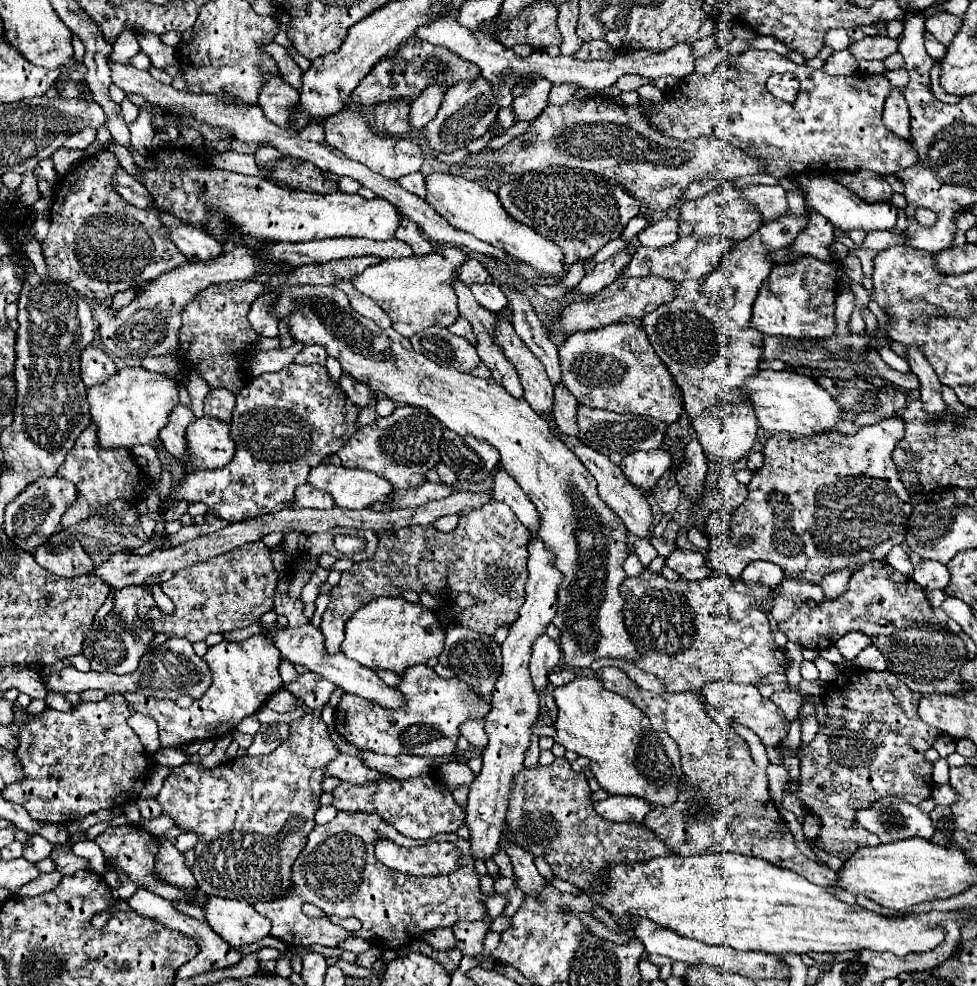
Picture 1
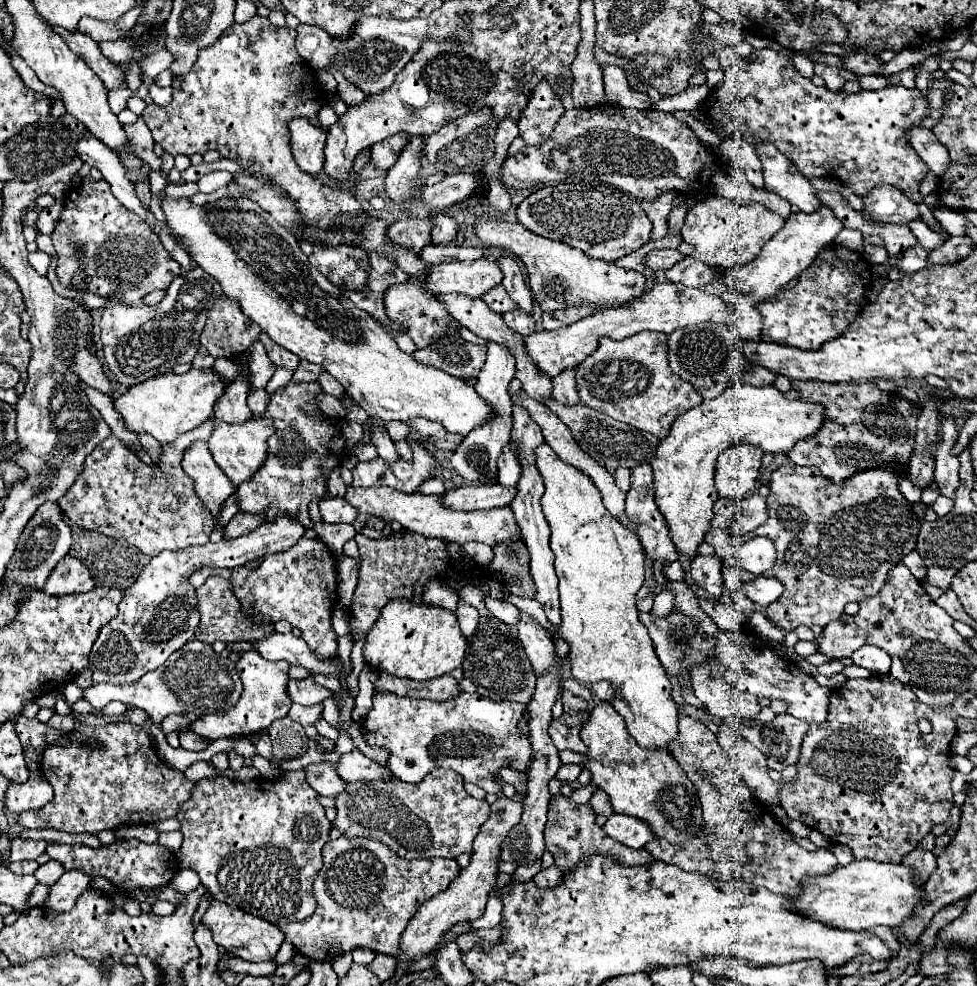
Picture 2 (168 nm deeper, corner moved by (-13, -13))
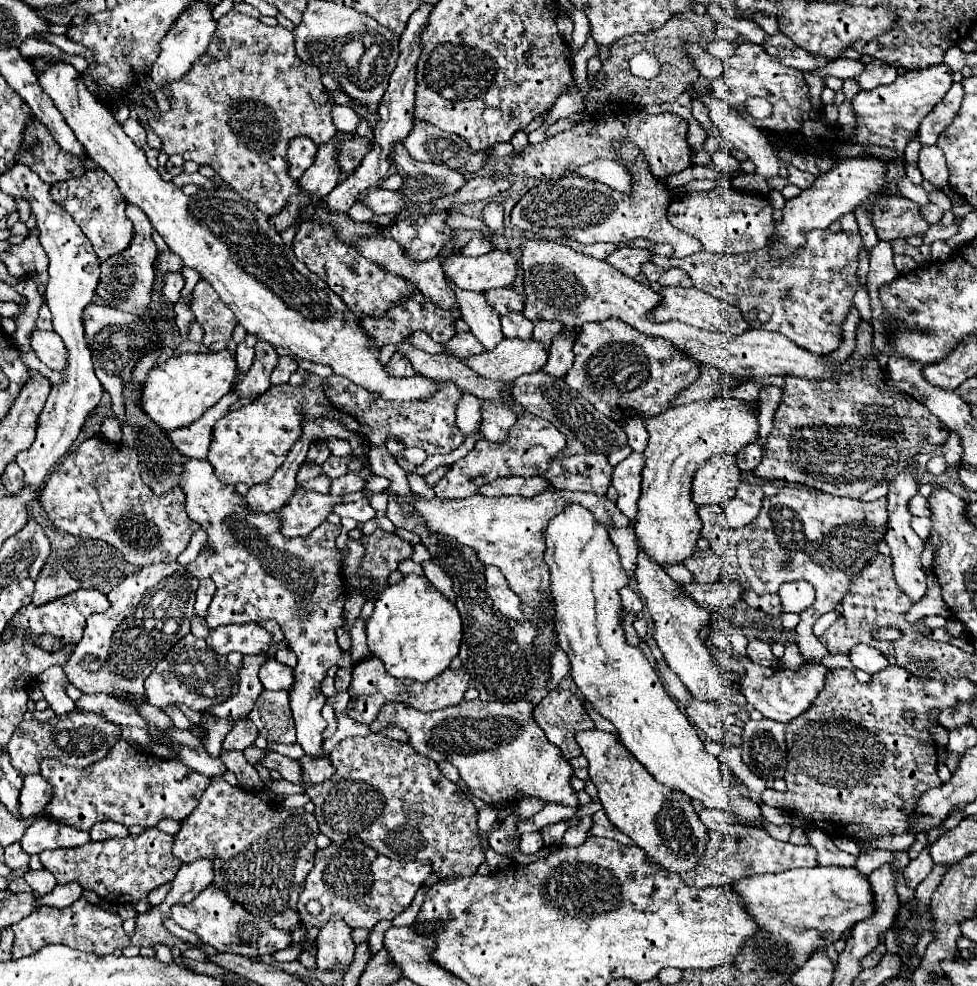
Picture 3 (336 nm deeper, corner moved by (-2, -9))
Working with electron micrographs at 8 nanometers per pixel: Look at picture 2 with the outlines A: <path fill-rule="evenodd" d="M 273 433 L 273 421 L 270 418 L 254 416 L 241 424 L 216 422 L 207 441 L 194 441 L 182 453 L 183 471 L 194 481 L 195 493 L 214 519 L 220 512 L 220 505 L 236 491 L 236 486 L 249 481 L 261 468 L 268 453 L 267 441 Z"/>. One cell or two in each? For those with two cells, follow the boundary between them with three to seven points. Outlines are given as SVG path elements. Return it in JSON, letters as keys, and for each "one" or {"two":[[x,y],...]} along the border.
{"A":{"two":[[207,441],[207,448],[214,462],[236,485]]}}

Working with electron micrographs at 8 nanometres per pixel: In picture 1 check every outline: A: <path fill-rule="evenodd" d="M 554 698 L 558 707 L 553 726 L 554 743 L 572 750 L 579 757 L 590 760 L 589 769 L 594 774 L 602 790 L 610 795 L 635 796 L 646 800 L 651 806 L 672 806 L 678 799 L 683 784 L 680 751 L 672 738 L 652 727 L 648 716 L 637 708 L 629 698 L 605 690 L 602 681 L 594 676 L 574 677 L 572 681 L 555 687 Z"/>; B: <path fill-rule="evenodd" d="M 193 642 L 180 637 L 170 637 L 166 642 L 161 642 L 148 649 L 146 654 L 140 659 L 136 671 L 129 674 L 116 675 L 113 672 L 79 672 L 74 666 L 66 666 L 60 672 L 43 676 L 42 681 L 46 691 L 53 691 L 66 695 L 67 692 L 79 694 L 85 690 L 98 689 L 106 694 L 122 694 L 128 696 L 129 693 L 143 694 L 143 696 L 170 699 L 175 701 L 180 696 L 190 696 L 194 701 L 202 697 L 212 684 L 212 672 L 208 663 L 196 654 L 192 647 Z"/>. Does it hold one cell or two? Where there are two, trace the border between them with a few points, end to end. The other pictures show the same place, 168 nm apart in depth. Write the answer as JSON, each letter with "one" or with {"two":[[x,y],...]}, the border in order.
{"A":"one","B":"one"}

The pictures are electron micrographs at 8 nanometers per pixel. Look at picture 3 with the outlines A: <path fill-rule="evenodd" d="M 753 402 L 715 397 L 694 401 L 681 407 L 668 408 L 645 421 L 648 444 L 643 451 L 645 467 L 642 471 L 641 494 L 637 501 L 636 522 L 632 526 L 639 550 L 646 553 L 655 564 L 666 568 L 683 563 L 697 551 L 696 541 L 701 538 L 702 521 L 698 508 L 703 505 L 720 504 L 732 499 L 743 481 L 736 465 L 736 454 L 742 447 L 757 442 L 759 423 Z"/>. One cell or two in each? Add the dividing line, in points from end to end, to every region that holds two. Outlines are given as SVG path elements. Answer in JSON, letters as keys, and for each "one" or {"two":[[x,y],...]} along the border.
{"A":{"two":[[734,456],[727,452],[714,454],[693,472],[690,495],[698,507]]}}

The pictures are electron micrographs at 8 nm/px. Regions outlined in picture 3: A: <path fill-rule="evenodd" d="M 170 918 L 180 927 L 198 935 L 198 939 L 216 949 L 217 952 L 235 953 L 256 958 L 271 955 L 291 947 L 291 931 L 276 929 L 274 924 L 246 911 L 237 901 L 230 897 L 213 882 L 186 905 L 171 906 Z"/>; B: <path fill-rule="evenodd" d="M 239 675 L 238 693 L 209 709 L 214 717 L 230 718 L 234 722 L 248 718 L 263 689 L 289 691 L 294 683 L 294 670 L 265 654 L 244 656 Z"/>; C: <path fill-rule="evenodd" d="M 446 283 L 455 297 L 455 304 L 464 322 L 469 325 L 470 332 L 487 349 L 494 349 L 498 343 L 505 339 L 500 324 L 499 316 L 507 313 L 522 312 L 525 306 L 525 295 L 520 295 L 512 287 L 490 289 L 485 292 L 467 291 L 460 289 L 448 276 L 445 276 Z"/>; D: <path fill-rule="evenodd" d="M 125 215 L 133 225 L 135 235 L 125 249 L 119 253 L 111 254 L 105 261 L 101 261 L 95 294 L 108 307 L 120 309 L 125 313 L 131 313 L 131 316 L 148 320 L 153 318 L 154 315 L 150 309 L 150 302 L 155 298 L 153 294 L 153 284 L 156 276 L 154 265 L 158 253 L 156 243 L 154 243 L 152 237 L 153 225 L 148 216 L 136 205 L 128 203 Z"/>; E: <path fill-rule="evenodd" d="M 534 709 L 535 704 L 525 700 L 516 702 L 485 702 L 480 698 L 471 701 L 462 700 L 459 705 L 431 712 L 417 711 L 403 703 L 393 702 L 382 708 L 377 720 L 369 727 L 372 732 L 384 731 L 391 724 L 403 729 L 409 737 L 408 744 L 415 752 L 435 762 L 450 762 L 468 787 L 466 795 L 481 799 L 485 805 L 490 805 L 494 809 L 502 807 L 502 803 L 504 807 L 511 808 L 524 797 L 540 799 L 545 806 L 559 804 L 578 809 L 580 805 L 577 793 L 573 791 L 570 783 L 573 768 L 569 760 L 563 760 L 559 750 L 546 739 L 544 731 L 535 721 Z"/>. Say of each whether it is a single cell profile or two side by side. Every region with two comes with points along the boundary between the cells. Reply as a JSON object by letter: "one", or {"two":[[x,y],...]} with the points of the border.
{"A":"one","B":{"two":[[267,658],[258,670],[259,681],[264,688]]},"C":{"two":[[484,292],[487,303],[499,315]]},"D":"one","E":"one"}

